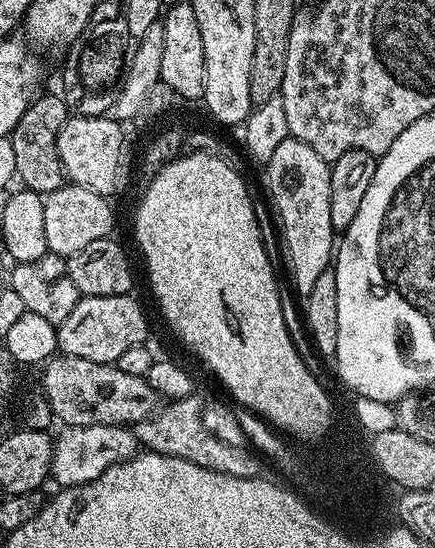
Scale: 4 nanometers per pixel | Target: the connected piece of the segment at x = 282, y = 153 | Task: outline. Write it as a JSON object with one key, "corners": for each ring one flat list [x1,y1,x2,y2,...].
{"corners":[[289,138,278,145,274,157,266,164,268,171,268,195,272,198,272,207,276,210,276,215,280,218,280,239,284,242,284,263,288,266,288,275,292,278,292,283,296,286,296,291,300,297,307,297,310,289,314,289,314,281,318,281,318,276,329,270,334,259,334,232,330,221,330,177,332,169,328,162,310,145,302,141]]}

